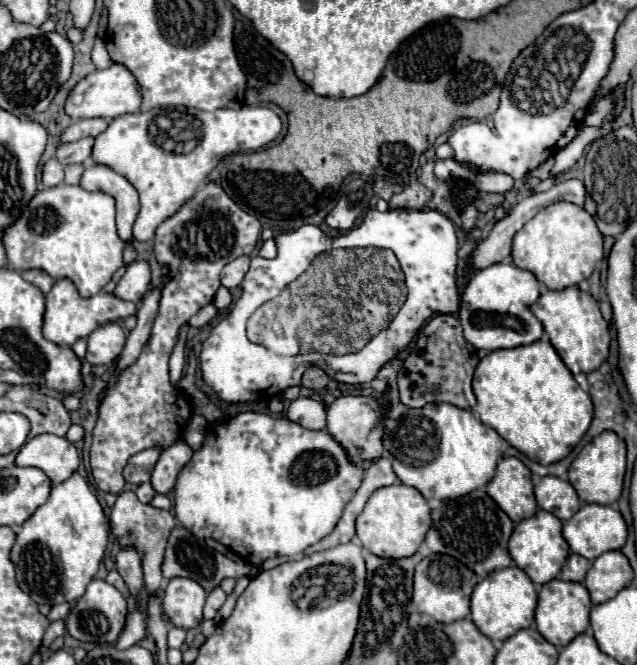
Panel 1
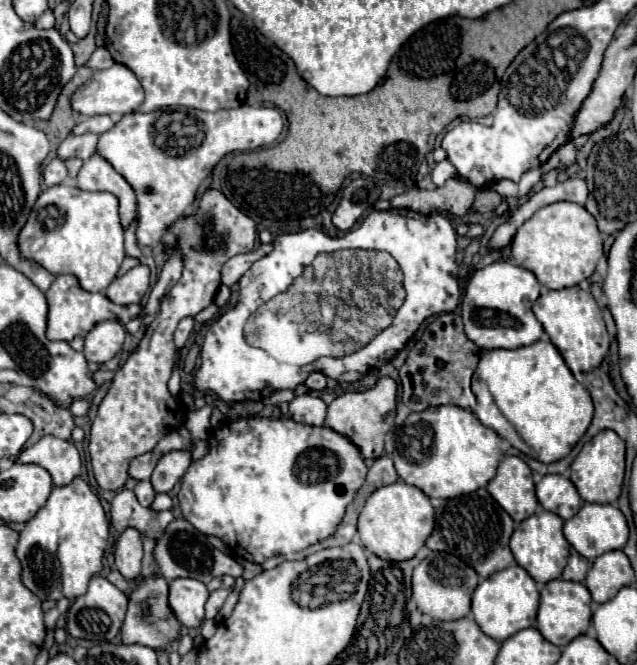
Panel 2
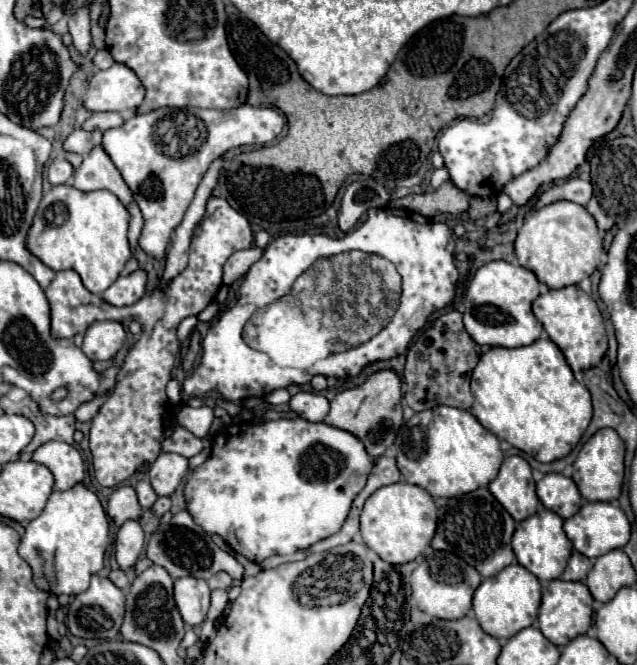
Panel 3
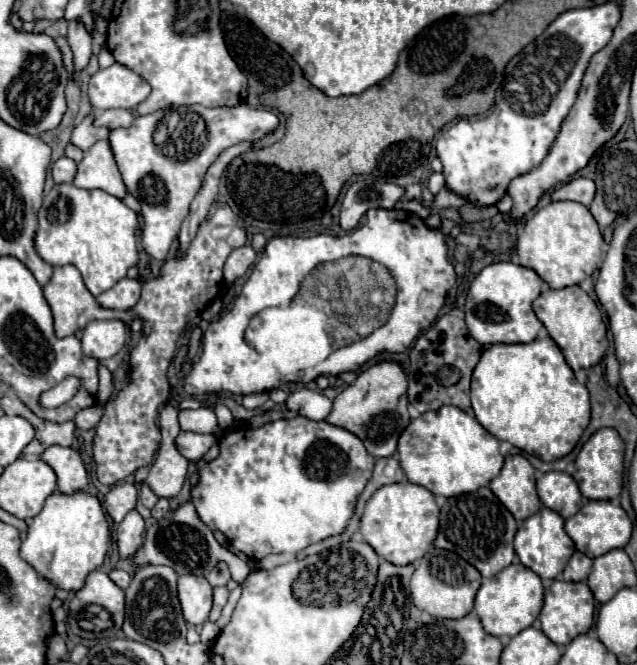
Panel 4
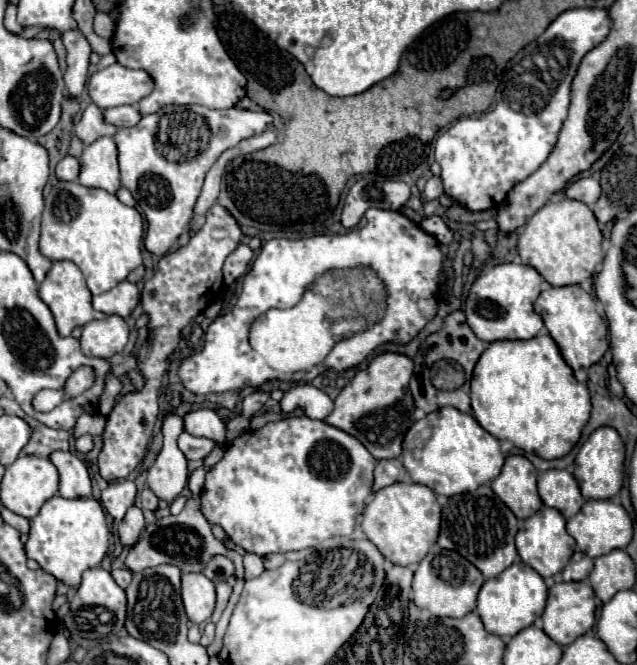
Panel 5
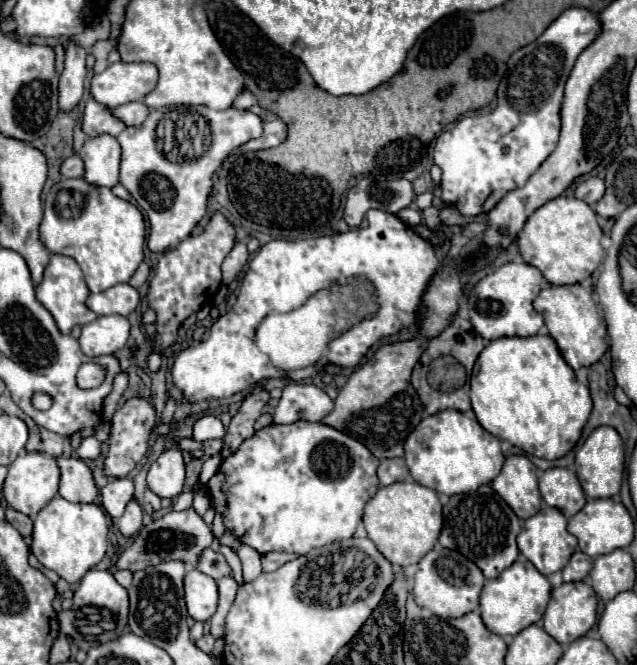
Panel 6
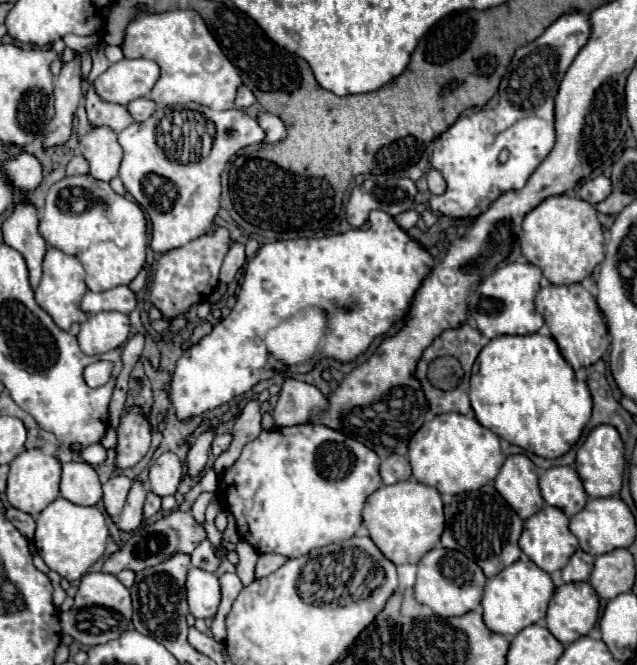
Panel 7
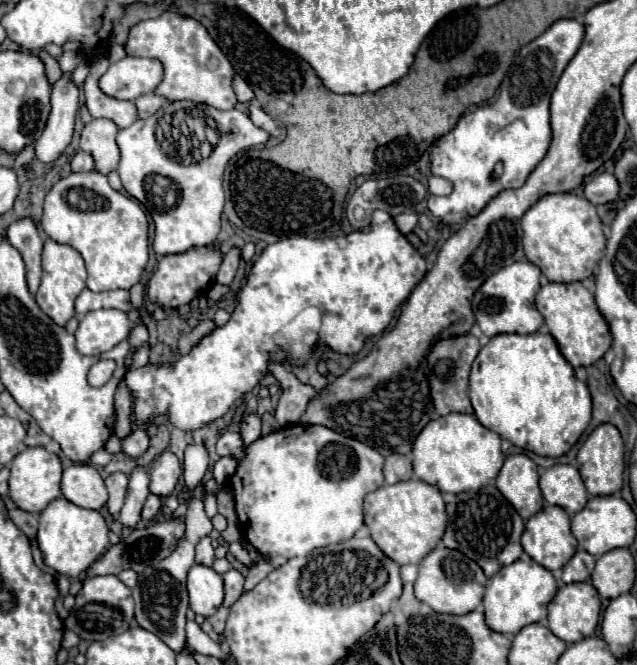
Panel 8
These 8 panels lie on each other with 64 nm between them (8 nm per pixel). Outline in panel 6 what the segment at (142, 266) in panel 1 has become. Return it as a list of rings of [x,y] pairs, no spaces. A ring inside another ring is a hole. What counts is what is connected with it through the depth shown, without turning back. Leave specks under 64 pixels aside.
[[[116,284],[104,292],[90,294],[88,308],[96,314],[120,314],[128,316],[140,302],[140,294],[130,284]]]

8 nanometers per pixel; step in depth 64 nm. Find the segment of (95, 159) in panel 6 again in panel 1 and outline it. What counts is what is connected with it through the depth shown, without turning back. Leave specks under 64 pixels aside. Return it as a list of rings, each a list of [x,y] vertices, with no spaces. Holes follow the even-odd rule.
[[[92,164],[84,170],[80,186],[90,192],[106,192],[116,200],[118,236],[124,244],[128,244],[128,240],[132,240],[132,224],[140,208],[136,188],[124,176],[116,174],[108,166],[98,164]]]

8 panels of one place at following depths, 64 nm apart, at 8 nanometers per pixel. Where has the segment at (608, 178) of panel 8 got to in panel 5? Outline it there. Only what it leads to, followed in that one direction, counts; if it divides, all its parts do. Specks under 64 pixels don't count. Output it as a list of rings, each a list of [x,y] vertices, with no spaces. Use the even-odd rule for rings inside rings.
[[[578,178],[576,182],[572,182],[564,190],[564,196],[572,198],[572,200],[580,200],[580,202],[584,202],[584,204],[590,206],[600,196],[600,184],[594,178]]]

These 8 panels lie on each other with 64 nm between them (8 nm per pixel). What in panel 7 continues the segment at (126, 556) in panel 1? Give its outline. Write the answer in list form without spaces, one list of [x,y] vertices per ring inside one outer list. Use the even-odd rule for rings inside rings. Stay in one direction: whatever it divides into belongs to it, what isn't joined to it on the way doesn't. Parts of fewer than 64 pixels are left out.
[[[134,480],[132,490],[128,494],[128,500],[126,500],[126,506],[124,506],[124,510],[122,510],[122,514],[118,516],[118,522],[116,522],[122,532],[134,532],[140,526],[144,498],[146,498],[144,484],[138,482],[138,480]]]

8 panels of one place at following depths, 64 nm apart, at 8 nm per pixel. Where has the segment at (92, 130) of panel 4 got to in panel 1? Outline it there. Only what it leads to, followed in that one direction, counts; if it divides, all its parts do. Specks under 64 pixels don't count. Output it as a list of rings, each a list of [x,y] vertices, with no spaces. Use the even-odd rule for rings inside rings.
[[[82,138],[78,142],[70,144],[60,144],[56,150],[56,158],[62,166],[68,164],[88,164],[90,162],[90,152],[92,152],[94,138]]]

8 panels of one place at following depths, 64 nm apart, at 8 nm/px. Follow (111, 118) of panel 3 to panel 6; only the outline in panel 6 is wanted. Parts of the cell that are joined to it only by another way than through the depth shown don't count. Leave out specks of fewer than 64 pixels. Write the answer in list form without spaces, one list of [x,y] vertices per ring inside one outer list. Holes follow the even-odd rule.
[[[130,102],[130,104],[122,104],[118,108],[112,110],[112,114],[126,126],[138,126],[144,122],[144,118],[148,116],[148,108],[142,102]]]

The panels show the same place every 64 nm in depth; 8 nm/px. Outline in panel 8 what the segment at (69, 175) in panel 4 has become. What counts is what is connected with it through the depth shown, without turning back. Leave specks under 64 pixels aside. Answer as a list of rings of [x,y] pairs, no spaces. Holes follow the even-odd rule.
[[[78,152],[74,158],[72,158],[72,172],[90,172],[94,168],[94,162],[92,162],[92,156],[86,154],[86,152]]]

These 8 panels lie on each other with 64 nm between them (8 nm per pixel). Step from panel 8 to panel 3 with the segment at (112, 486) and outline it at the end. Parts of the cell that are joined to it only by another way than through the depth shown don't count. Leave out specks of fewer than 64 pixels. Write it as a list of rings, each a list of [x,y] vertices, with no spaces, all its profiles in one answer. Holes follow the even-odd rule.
[[[124,484],[114,490],[114,494],[108,500],[108,516],[114,520],[116,526],[122,526],[128,520],[140,520],[142,518],[142,508],[138,504],[136,492],[132,486]]]

